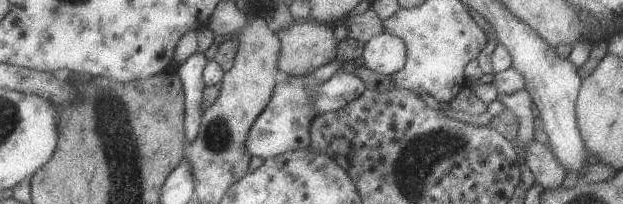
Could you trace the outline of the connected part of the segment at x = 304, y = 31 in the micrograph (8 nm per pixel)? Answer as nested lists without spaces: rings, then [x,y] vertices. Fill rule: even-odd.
[[[308,19],[306,23],[293,23],[287,28],[278,31],[280,33],[282,52],[279,61],[279,69],[282,77],[306,76],[313,70],[329,64],[337,57],[337,45],[339,41],[334,37],[334,31],[326,27],[325,23]]]

